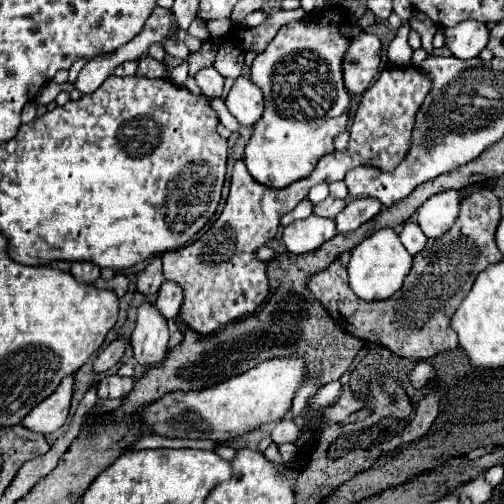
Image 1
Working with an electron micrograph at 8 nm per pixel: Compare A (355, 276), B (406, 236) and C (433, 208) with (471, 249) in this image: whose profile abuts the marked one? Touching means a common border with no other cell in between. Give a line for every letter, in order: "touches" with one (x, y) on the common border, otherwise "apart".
A: touches (376, 299)
B: touches (422, 249)
C: touches (451, 226)

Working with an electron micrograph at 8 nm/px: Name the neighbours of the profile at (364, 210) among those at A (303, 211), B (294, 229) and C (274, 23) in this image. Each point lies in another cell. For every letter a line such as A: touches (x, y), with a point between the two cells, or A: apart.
A: apart
B: touches (335, 226)
C: apart

